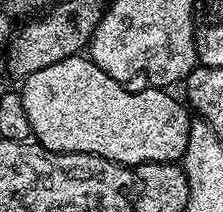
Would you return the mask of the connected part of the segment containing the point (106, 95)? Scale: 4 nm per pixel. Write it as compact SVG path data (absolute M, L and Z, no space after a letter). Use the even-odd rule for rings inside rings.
M73 57L58 61L58 65L46 65L46 69L38 69L38 73L28 76L23 80L20 96L35 142L48 151L90 153L109 159L111 163L122 163L129 169L135 169L142 163L176 163L183 160L190 122L189 108L164 89L128 90L132 89L114 81L91 58Z

